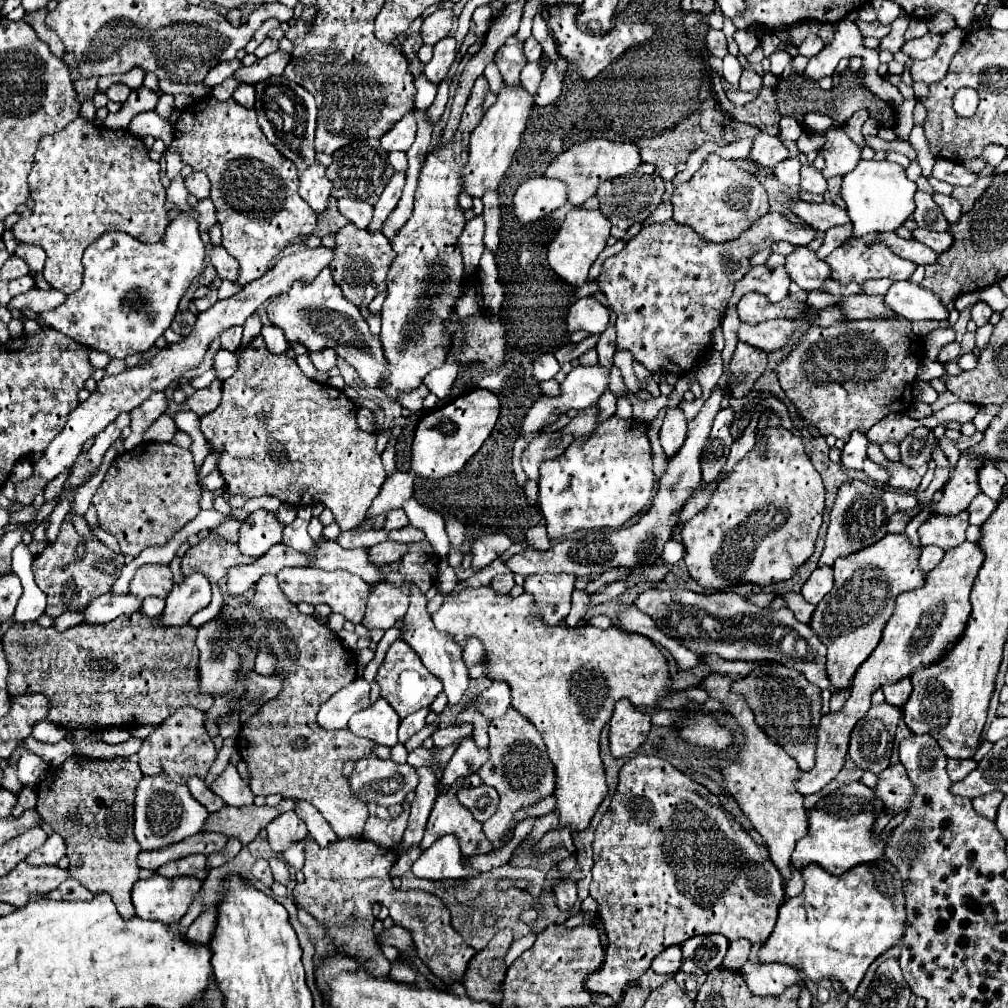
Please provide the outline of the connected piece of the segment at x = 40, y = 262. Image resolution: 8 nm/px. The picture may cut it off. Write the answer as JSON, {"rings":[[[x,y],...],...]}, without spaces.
{"rings":[[[18,243],[16,247],[16,255],[26,259],[28,267],[32,273],[42,273],[42,267],[44,267],[44,259],[46,259],[46,253],[42,247],[38,245],[28,245],[28,243]]]}

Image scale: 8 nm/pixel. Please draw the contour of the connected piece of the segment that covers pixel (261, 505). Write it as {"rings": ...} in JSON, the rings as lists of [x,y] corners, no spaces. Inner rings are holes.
{"rings":[[[264,495],[248,499],[248,503],[246,503],[242,509],[244,509],[244,511],[250,511],[250,513],[252,513],[252,511],[258,511],[258,509],[275,512],[281,504],[282,502],[277,497]]]}

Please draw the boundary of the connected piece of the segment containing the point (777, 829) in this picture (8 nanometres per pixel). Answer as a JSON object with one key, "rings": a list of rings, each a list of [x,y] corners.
{"rings":[[[712,673],[710,677],[702,681],[702,685],[706,687],[712,699],[718,699],[720,703],[728,707],[728,711],[736,717],[736,721],[744,729],[744,747],[736,763],[726,763],[724,759],[714,759],[714,757],[710,757],[708,761],[710,765],[716,765],[724,773],[730,795],[736,799],[742,813],[750,819],[752,827],[760,833],[764,847],[768,849],[770,859],[778,867],[784,881],[790,881],[792,877],[790,855],[794,851],[796,841],[808,833],[808,811],[804,807],[804,797],[794,787],[794,781],[798,779],[800,769],[794,763],[794,759],[790,759],[786,751],[778,749],[776,743],[770,741],[768,735],[754,723],[752,709],[746,705],[744,697],[730,691],[730,685],[732,685],[730,675]]]}

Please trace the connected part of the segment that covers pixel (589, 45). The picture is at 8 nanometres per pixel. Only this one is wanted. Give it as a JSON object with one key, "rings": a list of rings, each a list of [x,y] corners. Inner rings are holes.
{"rings":[[[554,5],[548,9],[550,19],[548,19],[548,27],[558,43],[558,53],[564,59],[570,59],[570,63],[574,63],[580,69],[580,75],[590,81],[594,79],[602,69],[606,69],[608,63],[612,63],[616,57],[620,57],[626,49],[642,43],[644,39],[648,39],[650,35],[654,35],[654,27],[652,25],[622,25],[614,27],[610,33],[606,35],[592,35],[588,31],[580,31],[576,27],[576,15],[573,13],[580,13],[580,6],[578,5]]]}

